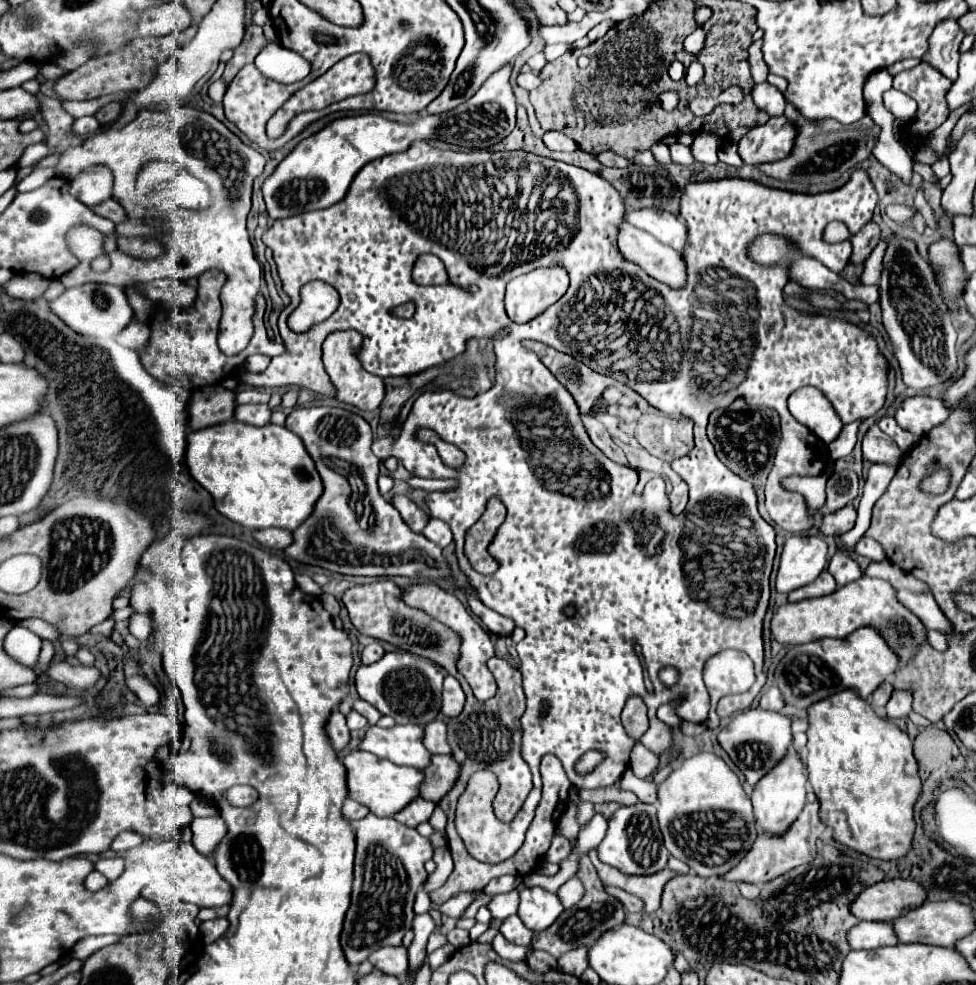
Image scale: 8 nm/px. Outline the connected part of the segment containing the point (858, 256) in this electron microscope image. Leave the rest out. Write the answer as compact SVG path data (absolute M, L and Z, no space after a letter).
M869 221L857 235L851 237L851 243L853 243L853 255L851 255L851 261L853 263L861 263L865 261L871 251L877 247L881 239L881 229L875 221Z

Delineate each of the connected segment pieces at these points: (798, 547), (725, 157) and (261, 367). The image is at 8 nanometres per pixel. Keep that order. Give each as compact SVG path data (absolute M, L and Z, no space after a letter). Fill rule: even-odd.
M791 535L783 547L777 591L789 593L813 583L827 567L827 543L815 535Z
M735 141L723 143L723 145L719 147L719 161L729 163L729 165L733 165L733 167L739 167L739 165L743 163L741 157L739 157L739 153L737 153L737 143L735 143Z
M251 355L245 361L245 369L247 371L253 371L253 373L259 373L259 371L265 371L267 369L269 361L271 361L271 357L267 357L267 355Z

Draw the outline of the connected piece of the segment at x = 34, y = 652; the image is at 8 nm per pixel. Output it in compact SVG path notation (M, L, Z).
M13 625L5 637L5 651L15 661L21 661L21 665L33 667L37 663L39 651L41 651L41 639L33 631L29 631L21 625Z

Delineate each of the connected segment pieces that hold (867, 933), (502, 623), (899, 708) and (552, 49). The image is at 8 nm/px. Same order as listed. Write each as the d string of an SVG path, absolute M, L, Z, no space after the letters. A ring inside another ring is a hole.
M861 921L849 929L847 943L851 949L879 949L885 945L895 945L897 937L891 929L891 923Z
M469 595L467 601L469 601L471 611L485 623L485 627L487 627L491 633L495 633L495 635L499 635L499 637L509 637L509 635L513 633L515 623L513 623L511 619L503 617L503 615L493 613L489 607L485 607L485 605L481 603L481 599L477 599L477 595Z
M895 689L889 703L885 705L887 715L891 719L899 719L899 717L907 717L911 713L911 703L913 703L913 693L907 689Z
M559 43L559 45L547 45L543 53L545 53L545 59L547 59L547 61L555 61L557 57L561 57L561 55L567 53L567 51L569 51L569 45L561 45L561 43Z

